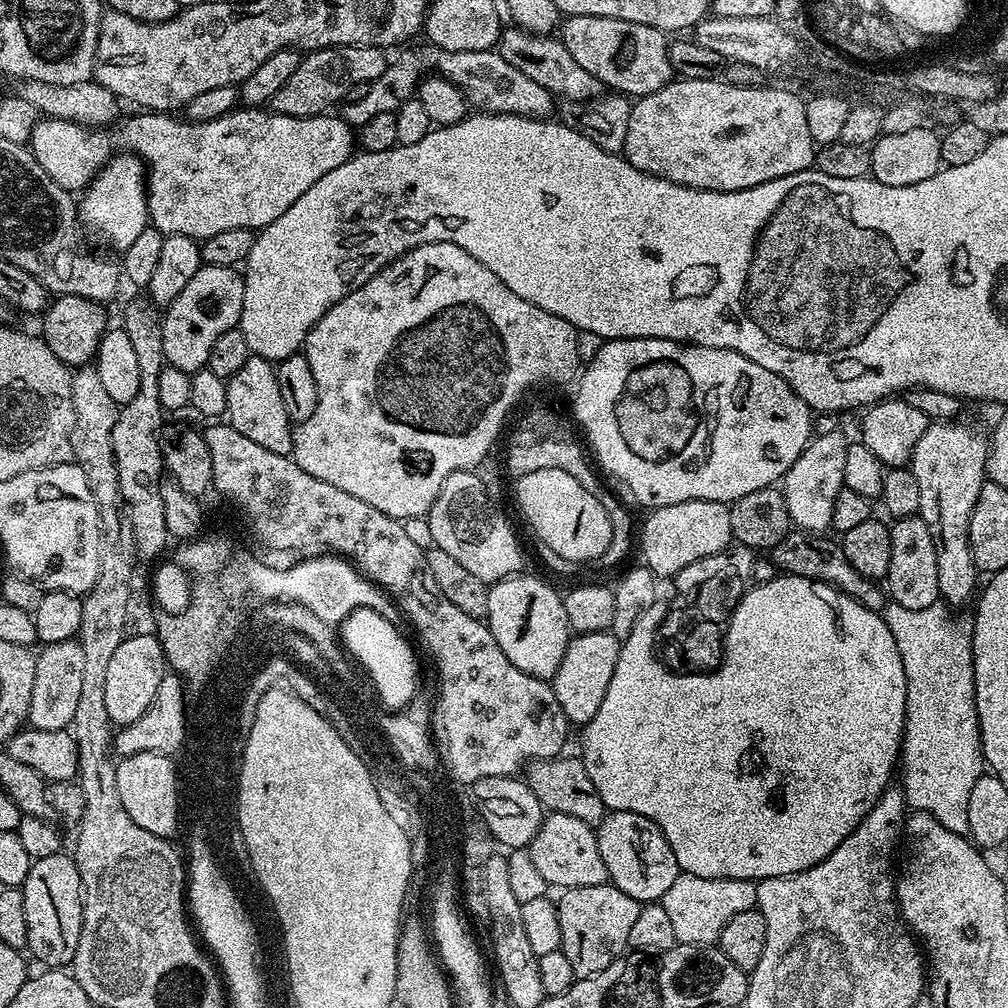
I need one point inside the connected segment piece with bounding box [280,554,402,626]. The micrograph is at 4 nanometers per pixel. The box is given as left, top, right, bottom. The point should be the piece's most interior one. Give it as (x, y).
(329, 585)

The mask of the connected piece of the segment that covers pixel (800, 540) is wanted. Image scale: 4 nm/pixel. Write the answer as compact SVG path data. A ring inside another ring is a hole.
M789 530L786 538L770 549L770 559L781 573L790 576L801 576L807 580L817 580L830 587L845 592L854 602L866 606L866 610L883 613L885 606L890 602L890 597L877 581L866 578L850 566L846 554L840 549L839 543L824 534L806 532L803 530Z

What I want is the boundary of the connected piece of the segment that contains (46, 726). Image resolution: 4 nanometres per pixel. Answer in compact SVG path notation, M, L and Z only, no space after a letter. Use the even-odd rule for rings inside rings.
M73 638L66 642L45 644L39 649L36 656L36 669L34 670L34 690L30 694L27 723L38 730L63 732L71 725L74 712L78 710L79 699L82 698L82 678L86 678L86 654L82 654L79 639Z

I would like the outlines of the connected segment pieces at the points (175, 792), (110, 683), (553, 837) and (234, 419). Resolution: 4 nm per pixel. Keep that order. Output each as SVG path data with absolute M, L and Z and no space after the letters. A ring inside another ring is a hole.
M143 752L125 756L116 765L118 798L122 798L126 814L130 814L130 818L134 818L142 830L150 830L150 834L165 838L175 837L180 816L182 820L182 799L172 759L171 755L163 752Z
M130 634L114 650L110 658L110 666L106 666L106 714L113 725L123 726L142 718L154 702L154 694L158 694L158 682L166 674L164 651L159 639L152 636L136 636Z
M548 812L544 817L538 834L528 848L530 858L534 858L535 868L546 878L549 886L557 889L598 886L608 880L606 862L598 854L598 842L593 825L582 822L570 814Z
M250 355L242 368L229 377L226 383L227 423L231 424L234 430L238 430L238 434L246 434L246 438L250 438L250 442L255 442L257 446L262 446L274 454L291 456L294 424L289 420L286 406L282 402L273 361Z

